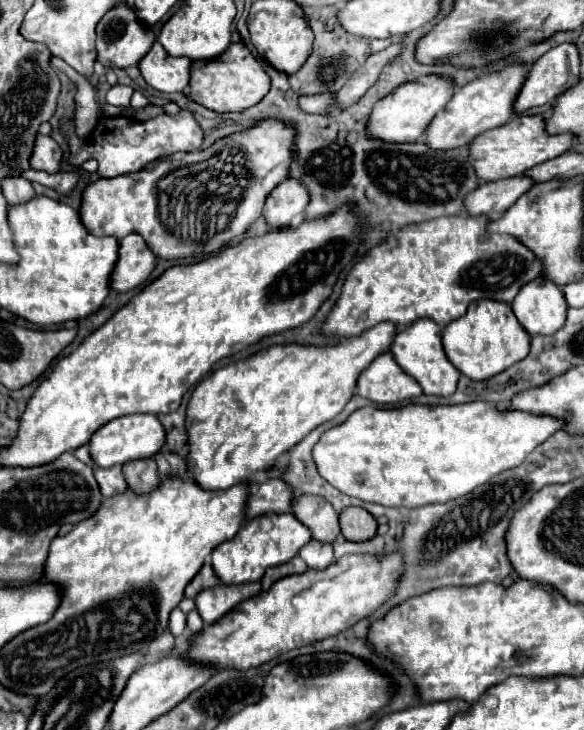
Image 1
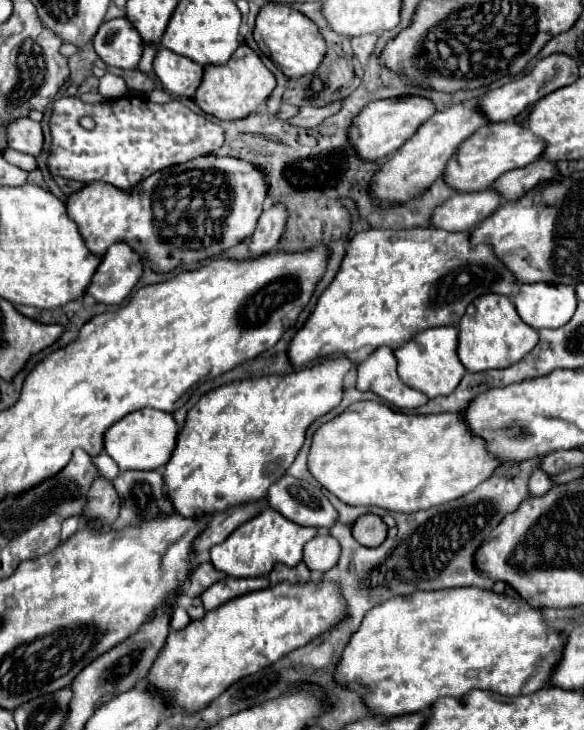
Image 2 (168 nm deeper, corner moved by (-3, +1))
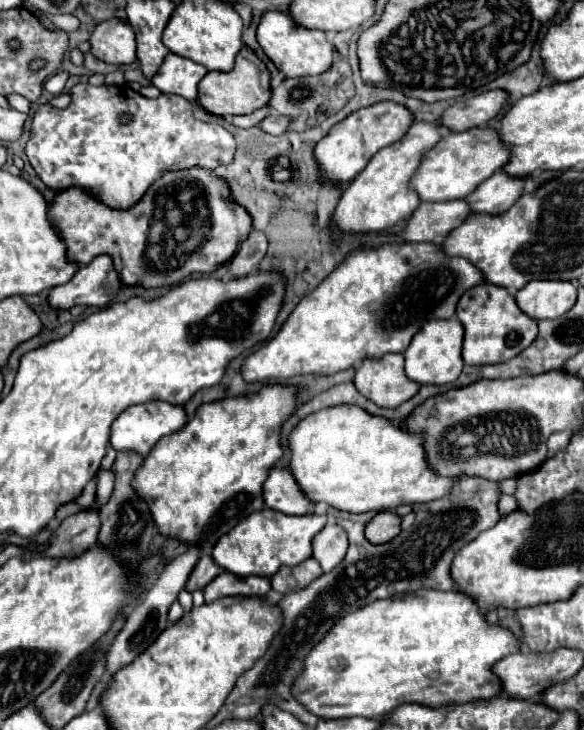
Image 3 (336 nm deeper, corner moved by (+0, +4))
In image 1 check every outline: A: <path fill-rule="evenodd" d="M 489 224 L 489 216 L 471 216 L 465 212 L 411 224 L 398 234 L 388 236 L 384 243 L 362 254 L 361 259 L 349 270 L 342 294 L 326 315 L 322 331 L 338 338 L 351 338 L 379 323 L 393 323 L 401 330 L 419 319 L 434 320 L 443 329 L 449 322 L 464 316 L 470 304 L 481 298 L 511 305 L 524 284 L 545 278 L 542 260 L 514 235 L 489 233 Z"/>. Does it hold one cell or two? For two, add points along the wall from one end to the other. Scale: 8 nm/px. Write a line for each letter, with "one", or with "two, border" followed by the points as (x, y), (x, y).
A: one

